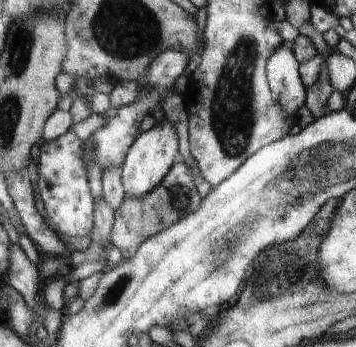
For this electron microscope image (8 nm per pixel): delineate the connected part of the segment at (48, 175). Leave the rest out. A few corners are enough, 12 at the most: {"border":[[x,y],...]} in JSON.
{"border":[[45,141],[39,188],[47,225],[90,236],[83,141]]}

